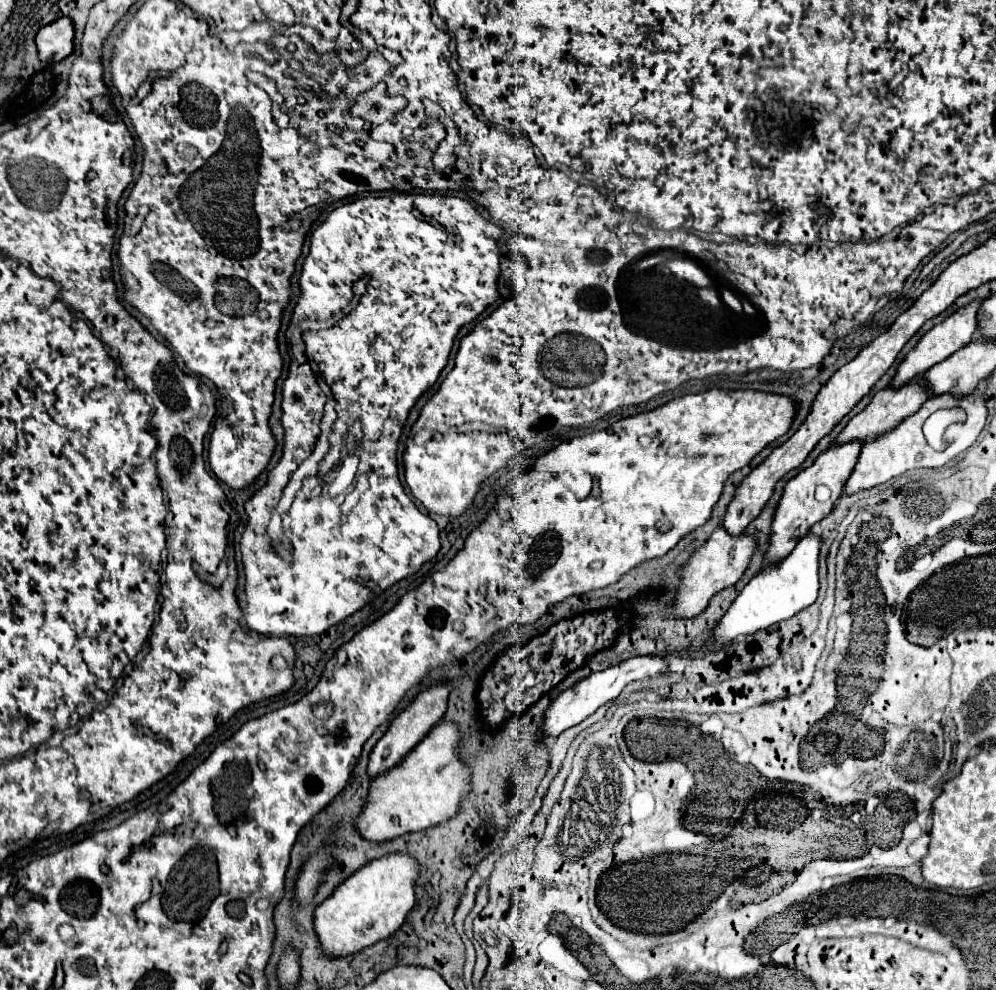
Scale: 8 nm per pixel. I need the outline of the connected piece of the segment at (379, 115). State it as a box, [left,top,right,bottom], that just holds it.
[350,82,407,127]

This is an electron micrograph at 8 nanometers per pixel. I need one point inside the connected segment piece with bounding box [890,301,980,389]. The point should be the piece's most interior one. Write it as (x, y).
(958, 330)

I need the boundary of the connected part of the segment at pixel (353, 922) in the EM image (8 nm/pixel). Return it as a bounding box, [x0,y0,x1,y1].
[314,853,418,957]

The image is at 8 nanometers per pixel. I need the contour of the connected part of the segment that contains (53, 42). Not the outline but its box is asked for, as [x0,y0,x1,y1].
[36,17,74,65]

